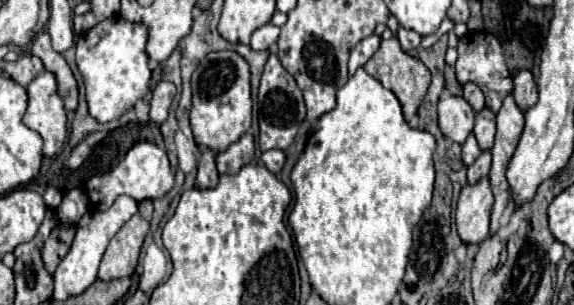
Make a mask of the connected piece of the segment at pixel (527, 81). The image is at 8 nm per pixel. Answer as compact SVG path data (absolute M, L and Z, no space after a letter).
M521 69L519 73L515 73L513 81L515 81L513 97L515 97L517 105L523 111L529 109L531 105L535 105L535 101L537 101L537 85L535 85L535 79L533 79L531 71L529 69Z

